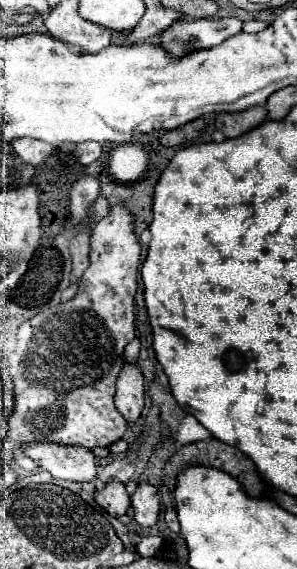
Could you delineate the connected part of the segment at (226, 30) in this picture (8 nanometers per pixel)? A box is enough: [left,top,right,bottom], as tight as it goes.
[160,17,242,57]

